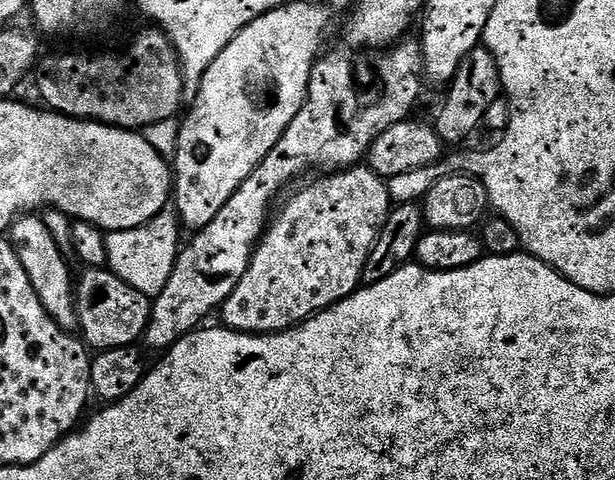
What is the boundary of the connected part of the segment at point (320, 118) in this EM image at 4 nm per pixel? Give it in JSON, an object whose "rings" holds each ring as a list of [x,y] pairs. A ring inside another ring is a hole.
{"rings":[[[411,39],[367,54],[364,60],[355,61],[343,52],[316,59],[311,68],[307,100],[297,118],[289,122],[285,134],[277,138],[277,146],[273,146],[257,170],[237,186],[233,198],[221,206],[217,218],[213,218],[209,226],[198,229],[192,235],[195,237],[180,247],[173,274],[169,274],[169,282],[165,282],[165,290],[154,297],[149,326],[142,338],[144,345],[148,344],[158,354],[166,353],[181,338],[196,331],[214,308],[215,311],[222,309],[237,282],[245,278],[245,270],[249,270],[251,255],[262,240],[273,212],[271,203],[280,199],[282,188],[290,189],[290,184],[298,176],[314,168],[330,174],[358,165],[378,136],[414,113],[411,111],[423,96],[425,73],[420,41]],[[355,71],[363,72],[367,79],[363,92],[355,81]]]}

